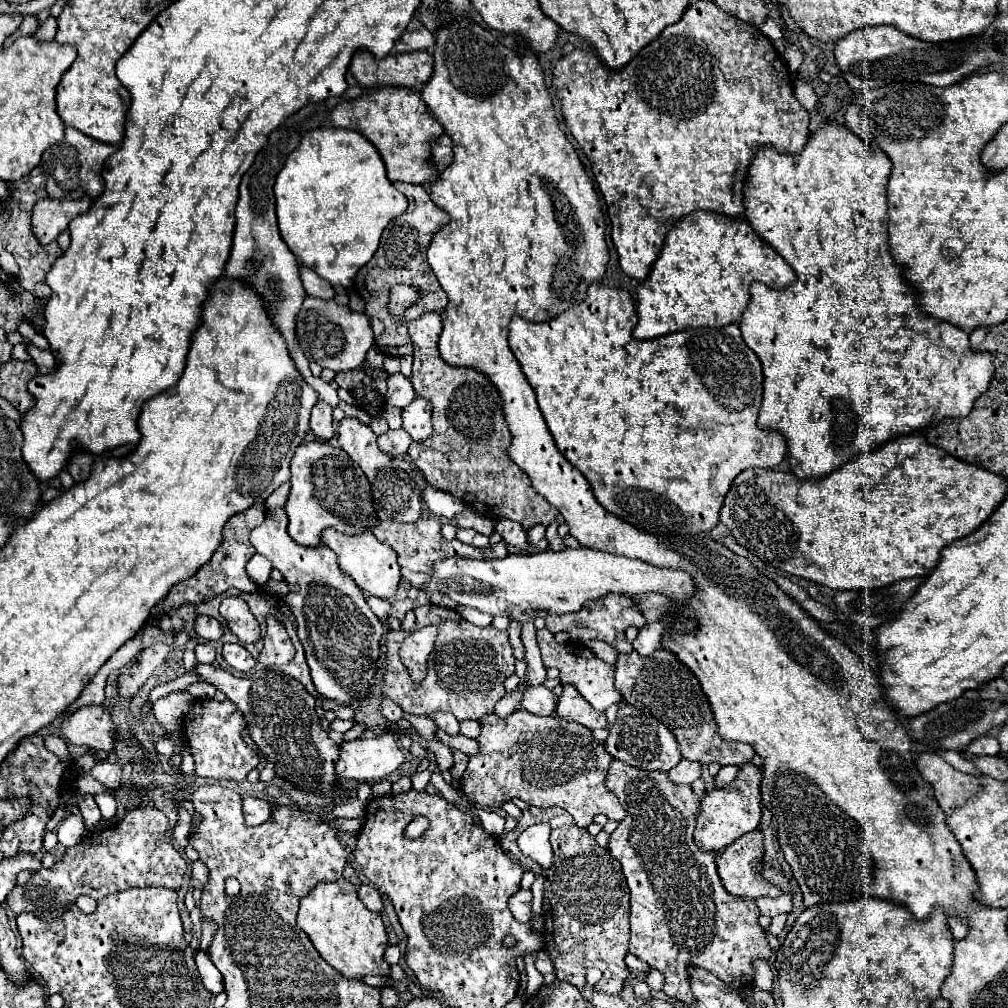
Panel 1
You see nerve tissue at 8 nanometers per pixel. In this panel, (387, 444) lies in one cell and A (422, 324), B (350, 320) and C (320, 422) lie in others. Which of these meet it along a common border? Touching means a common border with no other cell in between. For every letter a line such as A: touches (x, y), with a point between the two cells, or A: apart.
A: touches (408, 448)
B: apart
C: apart

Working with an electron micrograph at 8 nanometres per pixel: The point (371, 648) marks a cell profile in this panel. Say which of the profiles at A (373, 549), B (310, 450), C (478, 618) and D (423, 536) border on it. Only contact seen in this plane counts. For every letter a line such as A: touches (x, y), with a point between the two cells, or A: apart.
A: touches (340, 565)
B: touches (292, 538)
C: apart
D: apart

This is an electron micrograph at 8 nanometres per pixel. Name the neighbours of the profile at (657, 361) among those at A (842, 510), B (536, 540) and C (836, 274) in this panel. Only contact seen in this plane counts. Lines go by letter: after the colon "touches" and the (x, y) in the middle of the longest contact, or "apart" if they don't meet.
A: touches (732, 483)
B: apart
C: touches (762, 391)

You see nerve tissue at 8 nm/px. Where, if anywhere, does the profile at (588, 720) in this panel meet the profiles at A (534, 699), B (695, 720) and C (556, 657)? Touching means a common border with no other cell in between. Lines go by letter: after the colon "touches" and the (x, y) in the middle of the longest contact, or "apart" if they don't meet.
A: touches (555, 706)
B: apart
C: touches (584, 698)

